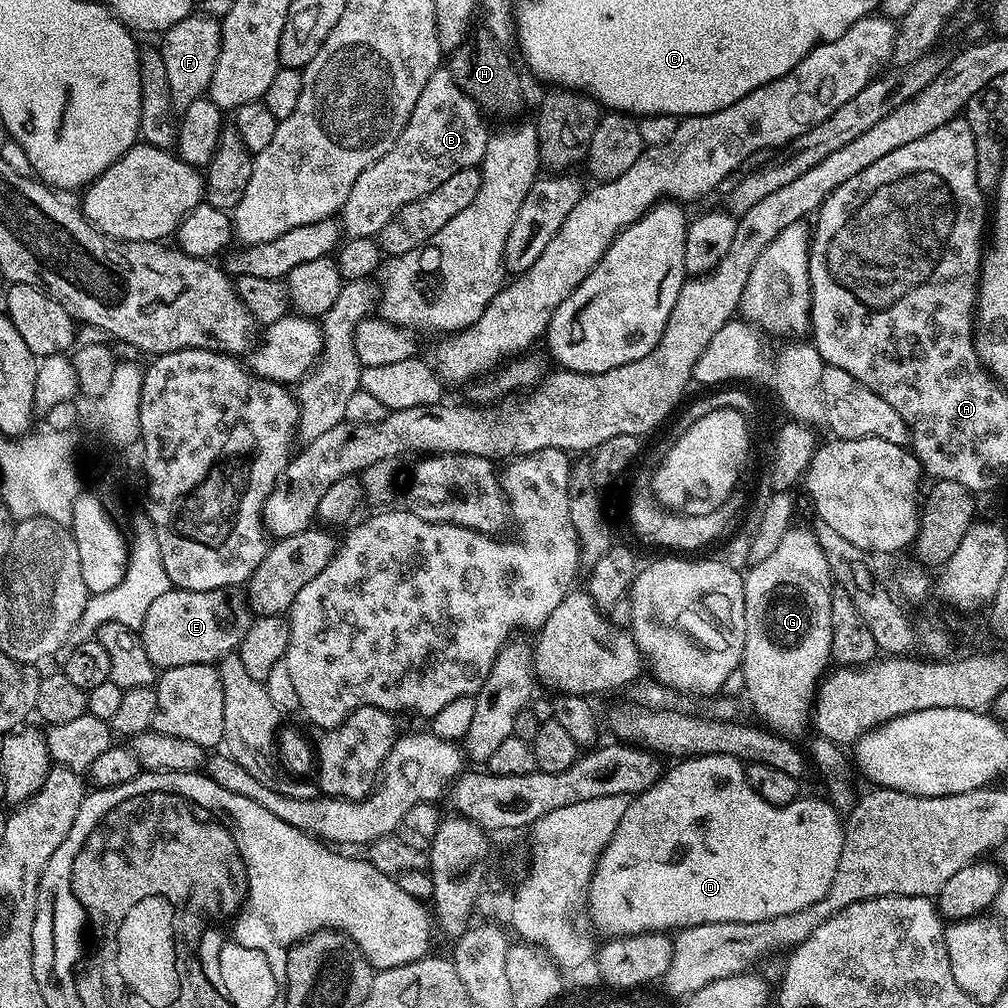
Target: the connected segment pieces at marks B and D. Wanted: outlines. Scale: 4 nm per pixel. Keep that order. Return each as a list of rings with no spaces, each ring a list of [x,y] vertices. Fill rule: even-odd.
[[[444,70],[432,76],[426,86],[422,86],[422,94],[418,94],[418,102],[414,102],[414,110],[394,146],[373,165],[363,170],[354,182],[353,189],[345,199],[344,205],[338,212],[338,219],[343,225],[342,232],[348,238],[379,237],[382,226],[390,222],[399,208],[406,202],[414,202],[434,190],[434,186],[442,186],[446,178],[458,174],[458,170],[475,168],[486,154],[486,146],[490,139],[490,128],[484,125],[485,113],[479,104],[467,96],[452,80],[452,73]]]
[[[693,756],[673,764],[676,765],[669,772],[667,769],[654,786],[641,792],[629,803],[626,814],[622,814],[622,822],[618,830],[614,830],[612,840],[600,853],[600,858],[594,865],[592,878],[586,887],[586,900],[588,898],[588,908],[592,911],[592,924],[601,932],[601,937],[637,936],[643,932],[667,933],[668,928],[679,930],[714,922],[753,924],[763,920],[773,920],[779,916],[794,914],[794,910],[802,910],[818,902],[818,898],[822,898],[826,890],[830,890],[842,858],[844,824],[841,813],[833,808],[827,799],[798,798],[793,804],[783,806],[766,802],[758,798],[754,786],[750,786],[744,773],[745,765],[734,756]]]

